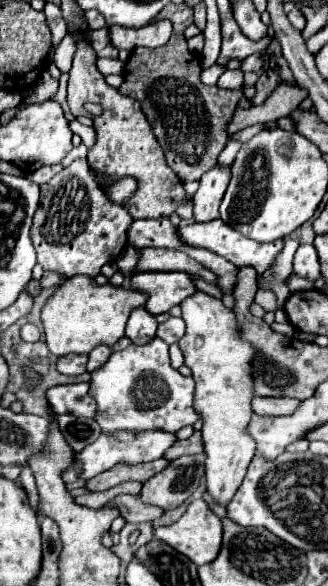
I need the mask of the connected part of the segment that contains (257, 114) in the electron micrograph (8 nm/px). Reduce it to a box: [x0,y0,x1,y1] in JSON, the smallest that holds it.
[228,82,306,134]

